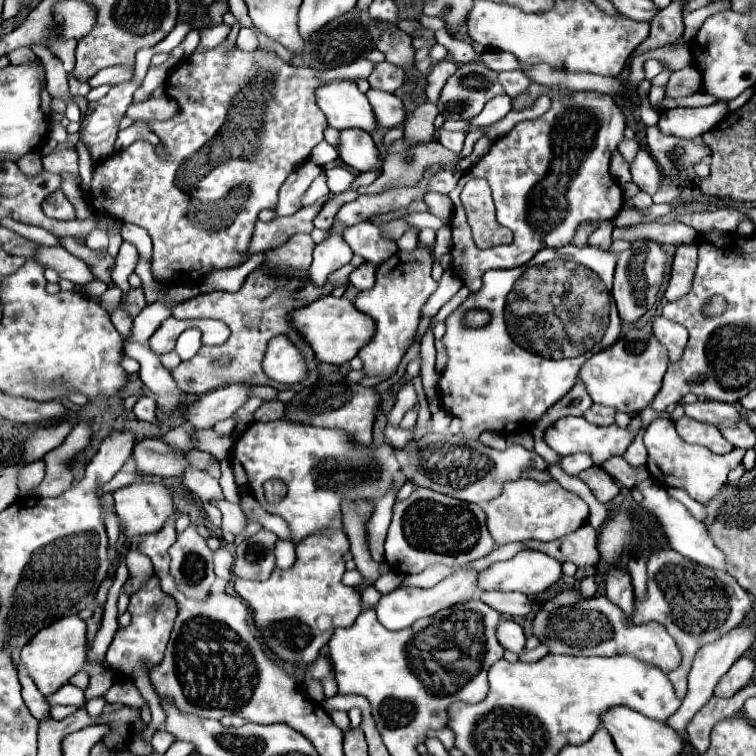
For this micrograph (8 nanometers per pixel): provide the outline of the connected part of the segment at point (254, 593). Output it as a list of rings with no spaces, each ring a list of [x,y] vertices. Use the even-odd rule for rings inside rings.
[[[326,528],[296,544],[296,564],[288,570],[276,568],[266,582],[236,580],[234,588],[254,612],[254,622],[270,652],[296,666],[312,666],[320,648],[336,628],[348,628],[362,612],[360,594],[342,584],[344,554],[350,550],[342,528]],[[334,570],[334,578],[332,578]]]

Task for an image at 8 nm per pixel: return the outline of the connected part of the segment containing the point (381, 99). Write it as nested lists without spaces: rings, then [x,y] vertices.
[[[370,90],[366,96],[374,108],[374,114],[376,114],[380,126],[394,128],[406,120],[406,114],[408,114],[406,106],[404,106],[402,98],[398,98],[396,94]]]

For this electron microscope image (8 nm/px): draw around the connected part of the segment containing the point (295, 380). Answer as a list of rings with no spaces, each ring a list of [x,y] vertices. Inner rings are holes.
[[[272,338],[268,342],[268,350],[266,350],[262,368],[268,378],[280,384],[300,384],[308,376],[306,354],[292,340],[278,342],[276,338]]]

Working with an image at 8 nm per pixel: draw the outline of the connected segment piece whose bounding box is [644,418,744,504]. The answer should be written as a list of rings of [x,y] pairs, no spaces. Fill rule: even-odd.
[[[654,420],[644,434],[644,444],[648,448],[648,468],[654,480],[658,480],[662,486],[674,486],[686,490],[694,500],[706,504],[718,490],[726,484],[728,470],[734,468],[738,462],[742,462],[744,450],[732,450],[732,456],[720,456],[710,452],[704,446],[694,446],[684,442],[674,428],[672,420]],[[696,452],[696,456],[692,456]]]

